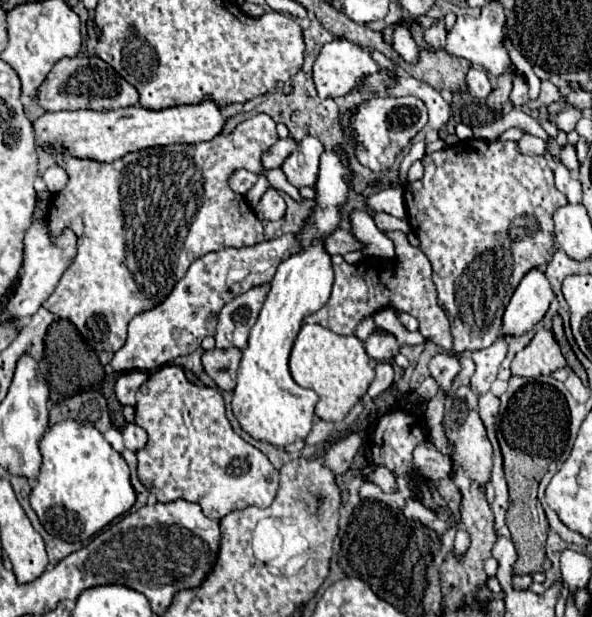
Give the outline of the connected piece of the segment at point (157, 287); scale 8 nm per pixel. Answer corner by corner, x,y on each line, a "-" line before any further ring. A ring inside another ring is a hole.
257,114
255,118
249,118
249,120
241,122
233,132
219,134
213,140
199,142
199,144
173,144
173,146
147,148
147,150
141,150
141,152
131,152
131,154
127,154
121,160
115,160
111,164
103,164
103,162
95,162
95,160
79,160
79,158
73,158
73,156
63,156
61,158
61,166
69,174
69,184
61,192
57,192
57,196
53,198
51,212
49,212
49,222
51,222
51,230
53,232
61,232
63,228
71,228
77,234
77,256
71,262
71,266
65,270
65,274
61,276
55,292
49,296
49,300
43,304
43,308
47,308
51,314
55,314
59,318
65,318
65,320
73,322
75,328
79,330
79,334
83,336
83,340
95,352
99,352
99,350
109,350
109,352
119,350
125,344
129,320
133,316
137,316
137,314
141,314
145,310
151,310
157,304
161,304
171,294
171,290
177,284
177,280
181,280
185,276
185,272
187,272
187,268
191,266
193,260
201,258
203,254
217,252
217,250
223,250
223,248
229,248
229,246
241,248
241,246
251,246
251,244
257,244
257,242
263,240
263,230
257,230
257,220
255,220
253,210
249,208
249,204
245,202
243,196
237,196
229,188
227,180
239,168
245,168
245,170
251,170
251,172
255,172
255,168
261,170
261,164
259,164
261,162
261,154
267,148
271,148
277,140
279,140
279,136
275,132
273,118
267,116
267,114

